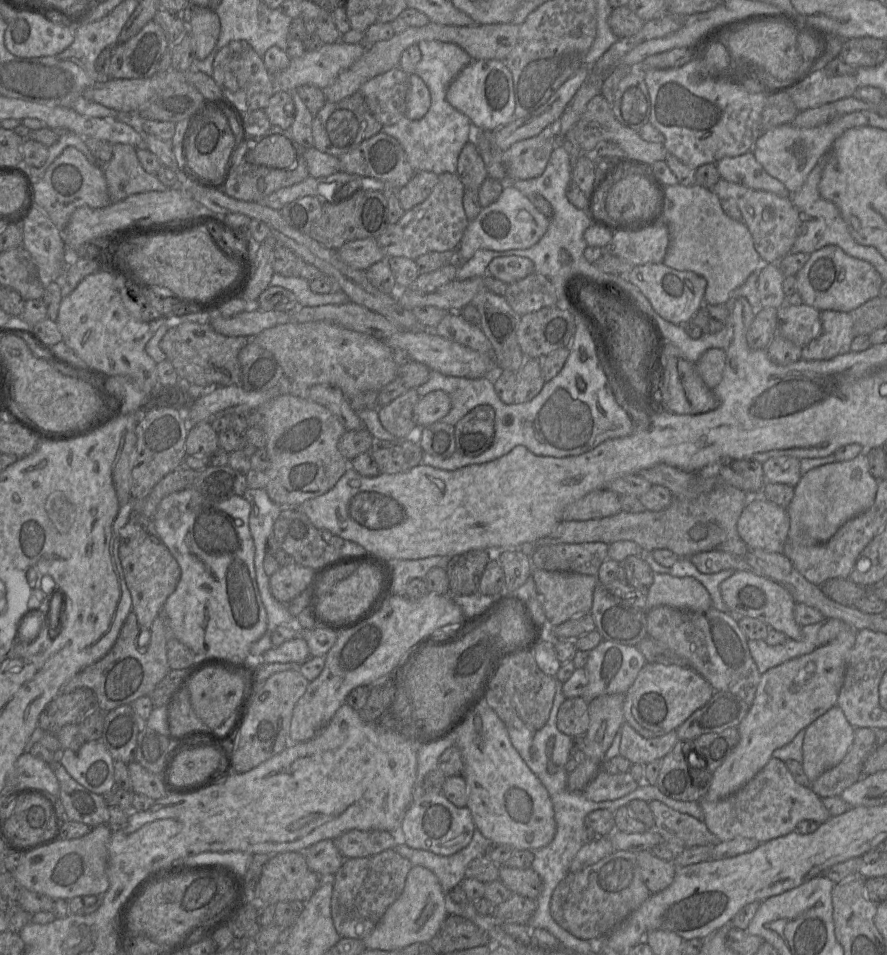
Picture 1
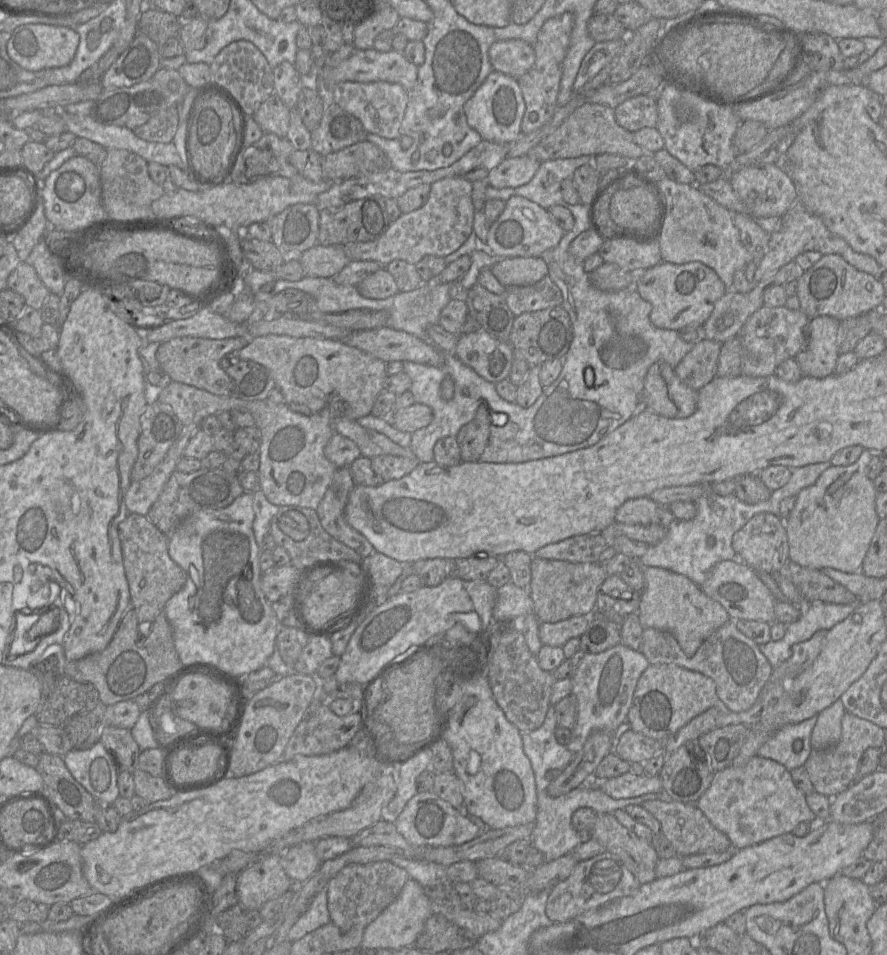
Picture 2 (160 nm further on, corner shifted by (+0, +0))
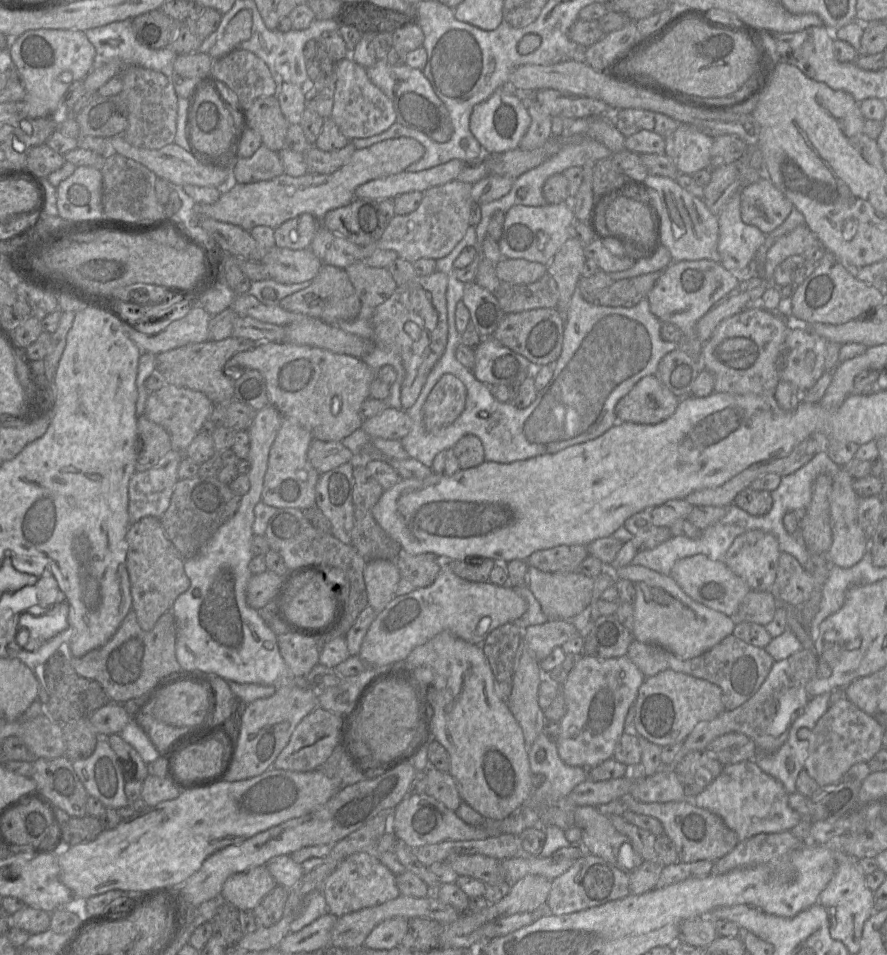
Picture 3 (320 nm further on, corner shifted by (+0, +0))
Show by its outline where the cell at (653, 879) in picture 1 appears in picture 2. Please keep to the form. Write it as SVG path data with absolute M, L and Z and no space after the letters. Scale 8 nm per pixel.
M599 814L591 834L592 839L602 845L606 852L614 854L621 859L641 885L656 879L655 867L660 858L654 847L651 843L637 837L633 832L621 825L613 814Z

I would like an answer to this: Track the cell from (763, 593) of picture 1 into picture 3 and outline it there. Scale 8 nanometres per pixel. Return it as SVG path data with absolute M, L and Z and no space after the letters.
M703 554L678 560L672 569L671 576L693 600L720 611L734 620L741 602L751 590L739 576L727 567L724 561L714 561Z

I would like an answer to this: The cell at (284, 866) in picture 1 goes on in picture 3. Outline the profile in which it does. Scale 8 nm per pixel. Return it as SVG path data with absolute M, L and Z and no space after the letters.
M260 865L229 876L221 895L240 910L253 910L276 885L266 865Z

